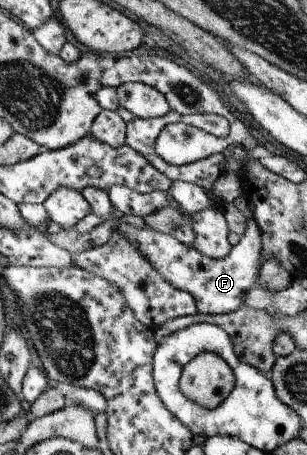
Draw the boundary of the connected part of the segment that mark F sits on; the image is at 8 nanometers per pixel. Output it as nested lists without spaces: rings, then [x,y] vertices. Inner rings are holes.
[[[94,186],[82,190],[86,200],[93,206],[93,213],[100,218],[116,222],[116,230],[120,236],[130,240],[148,258],[148,262],[173,284],[178,290],[186,290],[196,300],[198,313],[219,315],[244,307],[244,296],[248,290],[258,287],[258,278],[262,266],[260,258],[260,227],[254,218],[246,218],[246,232],[242,234],[238,244],[233,246],[229,256],[213,258],[203,255],[196,247],[186,247],[173,234],[162,234],[152,229],[140,229],[132,224],[120,222],[120,218],[112,216],[114,206],[106,191]]]

